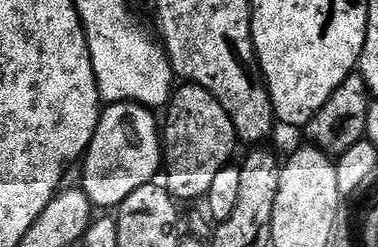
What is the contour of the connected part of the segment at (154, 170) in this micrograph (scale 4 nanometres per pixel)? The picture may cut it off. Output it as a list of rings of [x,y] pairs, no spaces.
[[[136,103],[106,104],[101,118],[97,124],[89,148],[83,154],[85,166],[81,169],[81,182],[79,188],[85,193],[93,207],[98,210],[116,210],[117,206],[124,203],[131,191],[139,191],[139,187],[154,184],[163,169],[163,137],[159,132],[159,121],[153,118],[152,108]]]

